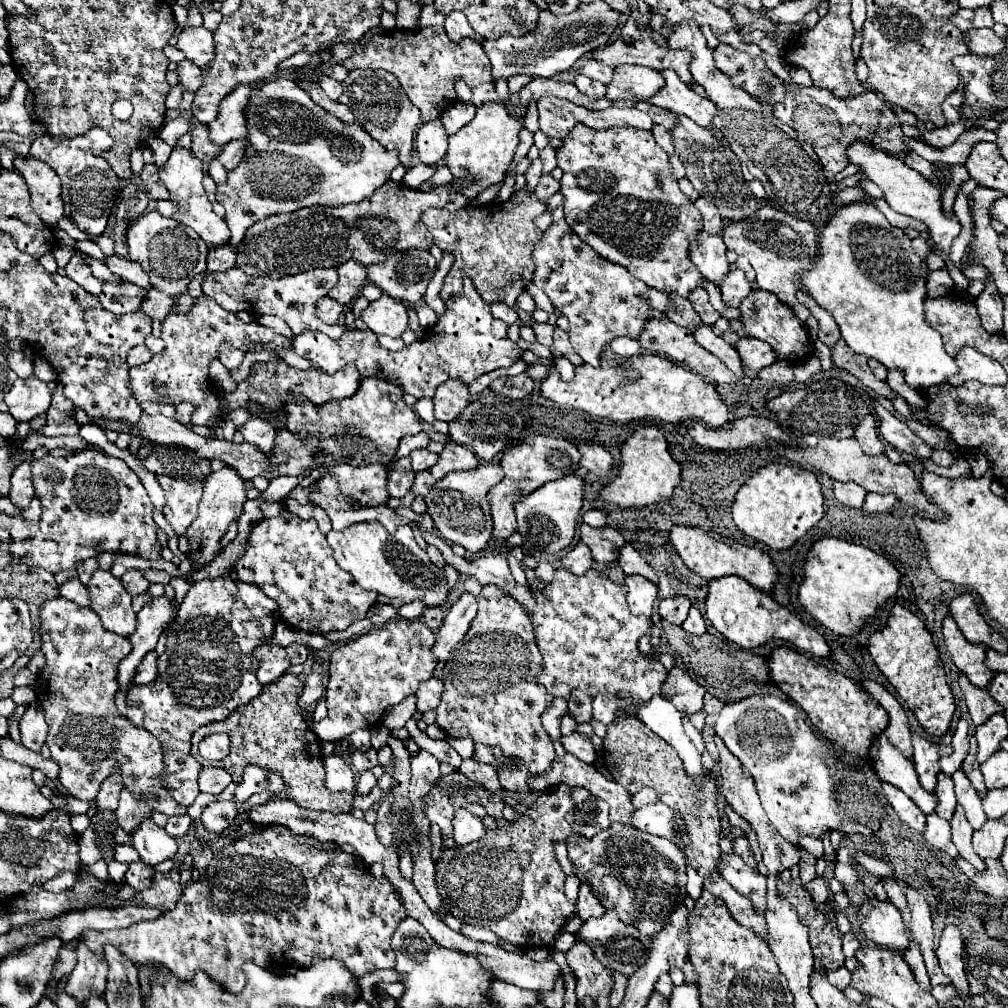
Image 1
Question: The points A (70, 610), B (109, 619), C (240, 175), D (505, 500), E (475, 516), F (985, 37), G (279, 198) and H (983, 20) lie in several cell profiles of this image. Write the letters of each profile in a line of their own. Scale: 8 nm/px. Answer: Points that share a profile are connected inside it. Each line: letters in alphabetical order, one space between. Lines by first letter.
A
B
C G
D
E
F
H

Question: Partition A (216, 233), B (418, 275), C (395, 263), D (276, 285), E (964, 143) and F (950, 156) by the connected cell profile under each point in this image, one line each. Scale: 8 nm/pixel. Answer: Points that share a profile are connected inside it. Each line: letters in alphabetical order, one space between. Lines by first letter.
A
B C
D
E F

